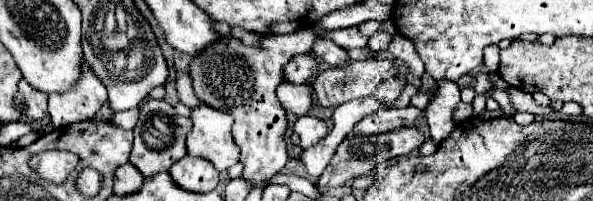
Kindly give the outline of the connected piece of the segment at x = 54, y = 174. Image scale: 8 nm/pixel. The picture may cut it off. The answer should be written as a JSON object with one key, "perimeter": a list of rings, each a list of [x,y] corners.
{"perimeter":[[[48,151],[30,159],[30,167],[40,177],[54,183],[62,183],[76,165],[78,165],[78,157],[66,151]]]}

